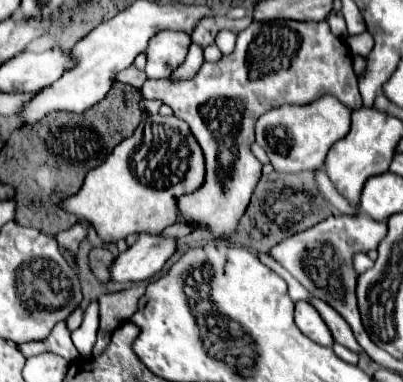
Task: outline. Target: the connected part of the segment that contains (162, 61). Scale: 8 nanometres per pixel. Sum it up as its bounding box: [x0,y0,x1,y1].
[145,29,191,79]

